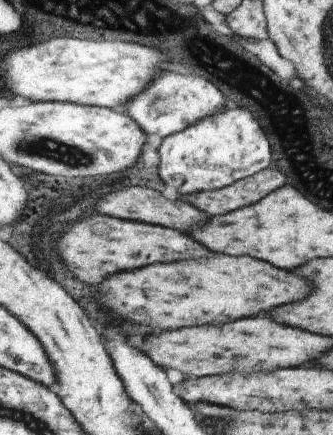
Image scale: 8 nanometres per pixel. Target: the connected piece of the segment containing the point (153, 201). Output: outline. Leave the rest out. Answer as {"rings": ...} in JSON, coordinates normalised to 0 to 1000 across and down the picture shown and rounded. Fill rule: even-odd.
{"rings":[[[405,423],[384,428],[384,432],[354,432],[354,437],[333,441],[324,451],[300,455],[282,478],[303,494],[483,517],[547,536],[574,533],[577,526],[607,522],[631,506],[631,497],[622,490],[604,487],[586,471],[565,467],[547,455],[505,460],[486,441],[474,441],[462,432],[435,432]]]}

